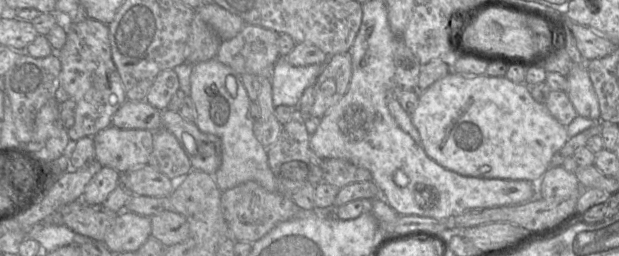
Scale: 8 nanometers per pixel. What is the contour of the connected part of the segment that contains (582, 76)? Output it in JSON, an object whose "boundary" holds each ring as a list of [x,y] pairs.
{"boundary":[[[574,63],[566,76],[568,80],[568,97],[579,116],[601,121],[599,102],[589,77],[586,63]]]}

